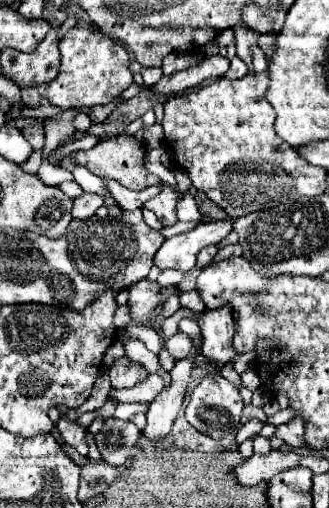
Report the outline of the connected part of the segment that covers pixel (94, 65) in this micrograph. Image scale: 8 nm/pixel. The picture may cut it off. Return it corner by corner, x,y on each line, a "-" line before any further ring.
73,27
65,39
59,43
61,51
61,69
55,81
37,85
37,87
23,87
21,99
29,107
39,107
41,97
47,97
53,105
63,109
69,107
95,107
111,103
121,91
131,87
133,73
129,71
129,53
123,45
113,43
101,31
93,27

